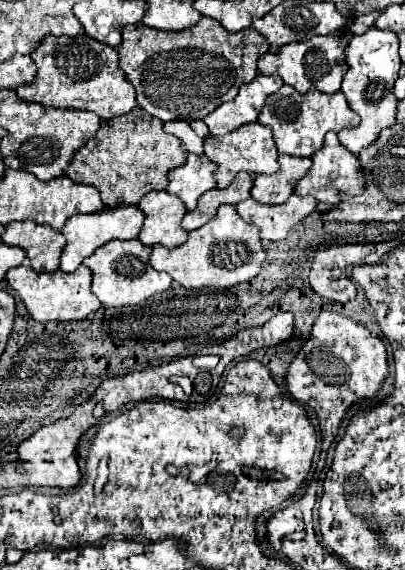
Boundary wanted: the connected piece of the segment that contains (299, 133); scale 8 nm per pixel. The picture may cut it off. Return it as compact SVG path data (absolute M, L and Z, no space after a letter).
M282 86L276 94L272 94L266 100L266 106L262 106L262 114L258 116L258 122L272 130L278 154L312 156L316 150L322 148L326 132L330 130L340 132L342 128L354 128L358 126L360 118L358 114L354 114L354 110L350 110L342 92L322 94L320 90L310 88L306 94L300 94L290 86Z

